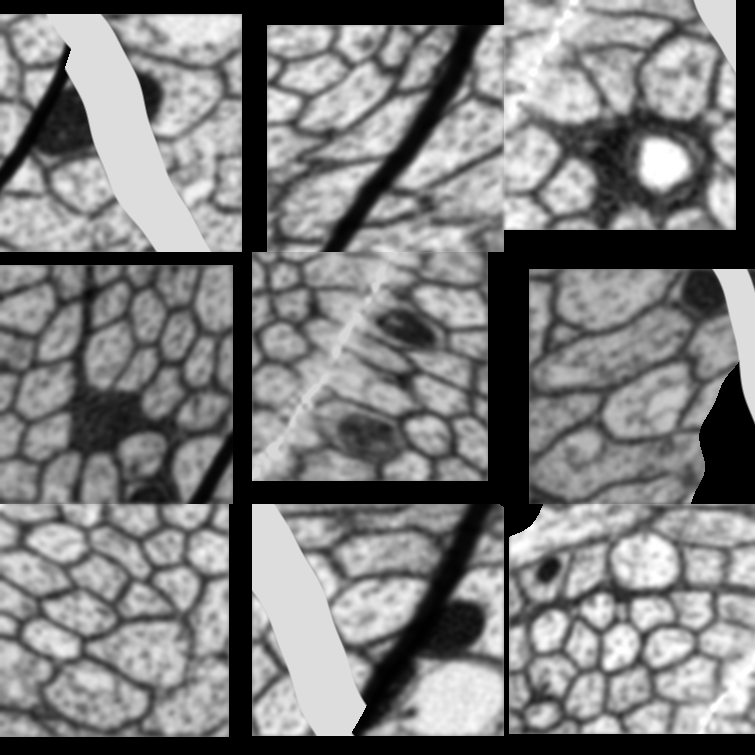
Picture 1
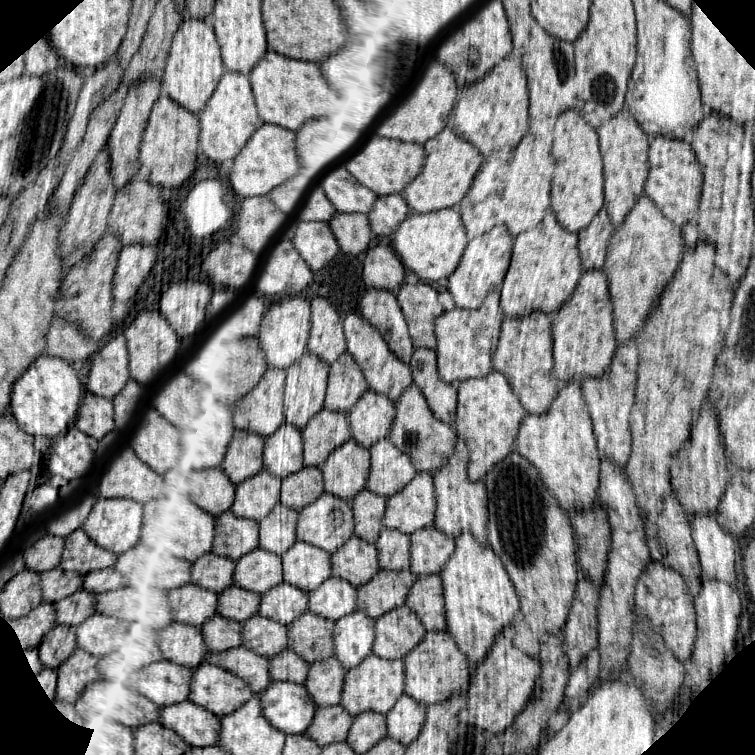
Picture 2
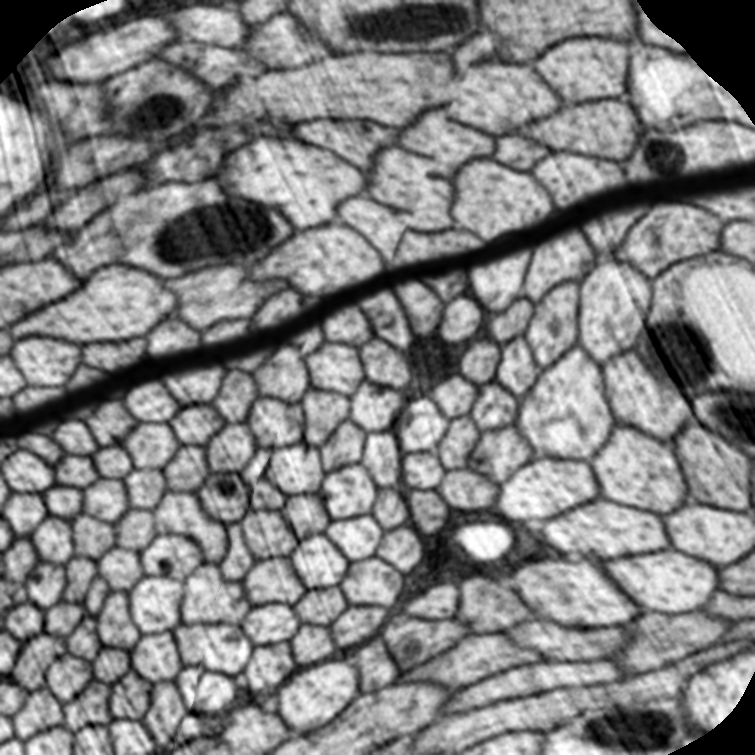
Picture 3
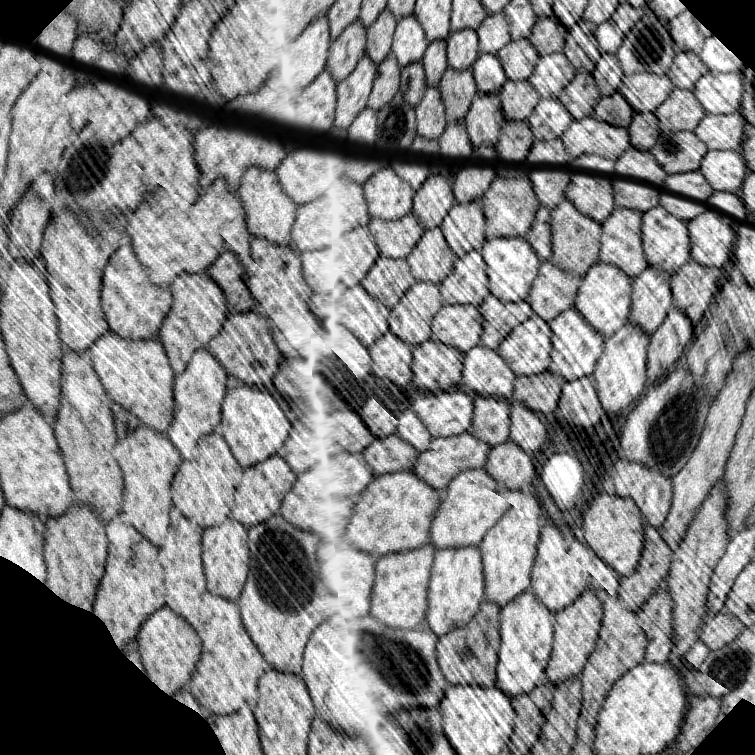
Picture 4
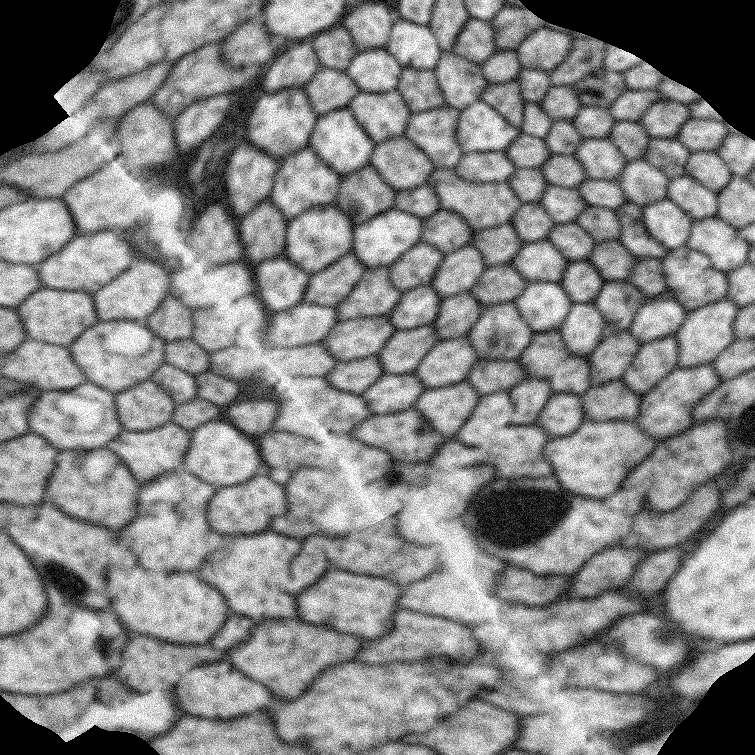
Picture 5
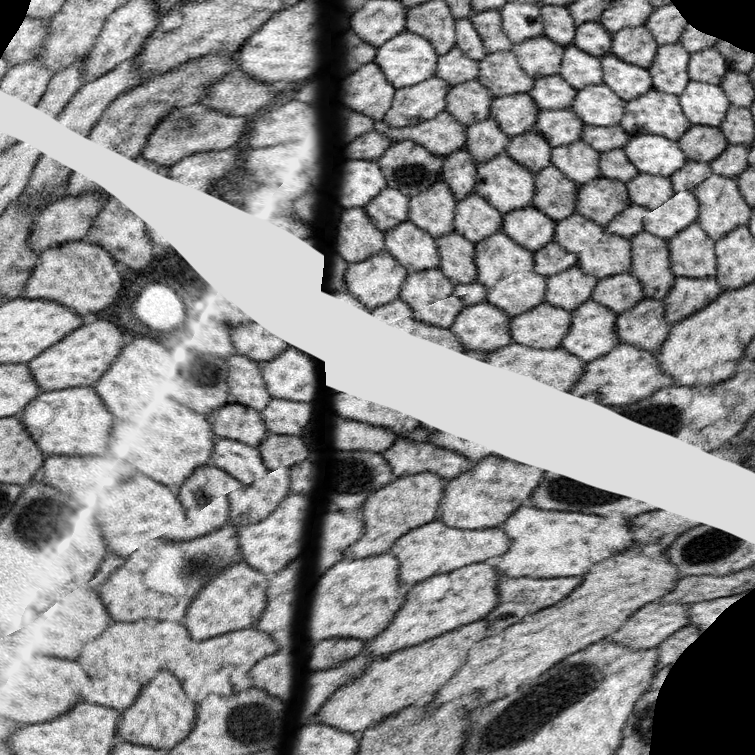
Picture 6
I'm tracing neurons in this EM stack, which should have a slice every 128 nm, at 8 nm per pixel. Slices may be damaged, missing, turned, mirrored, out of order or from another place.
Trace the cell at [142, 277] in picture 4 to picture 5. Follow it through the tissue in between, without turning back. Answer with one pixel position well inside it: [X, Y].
[370, 545]

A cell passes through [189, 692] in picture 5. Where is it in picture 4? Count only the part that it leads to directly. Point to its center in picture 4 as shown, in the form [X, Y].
[24, 446]

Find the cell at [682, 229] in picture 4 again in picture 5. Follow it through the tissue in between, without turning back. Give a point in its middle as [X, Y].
[373, 70]

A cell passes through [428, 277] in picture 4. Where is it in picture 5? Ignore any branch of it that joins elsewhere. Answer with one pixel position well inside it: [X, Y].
[416, 307]

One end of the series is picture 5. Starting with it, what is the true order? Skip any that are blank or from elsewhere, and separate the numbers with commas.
5, 2, 3, 6, 1, 4

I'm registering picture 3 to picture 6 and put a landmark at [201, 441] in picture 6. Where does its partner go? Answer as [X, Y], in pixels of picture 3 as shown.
[526, 389]

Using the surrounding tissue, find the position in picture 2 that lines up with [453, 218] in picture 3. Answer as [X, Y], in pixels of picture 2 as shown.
[517, 333]

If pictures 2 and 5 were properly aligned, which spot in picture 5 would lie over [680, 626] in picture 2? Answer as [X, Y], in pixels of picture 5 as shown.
[641, 674]

